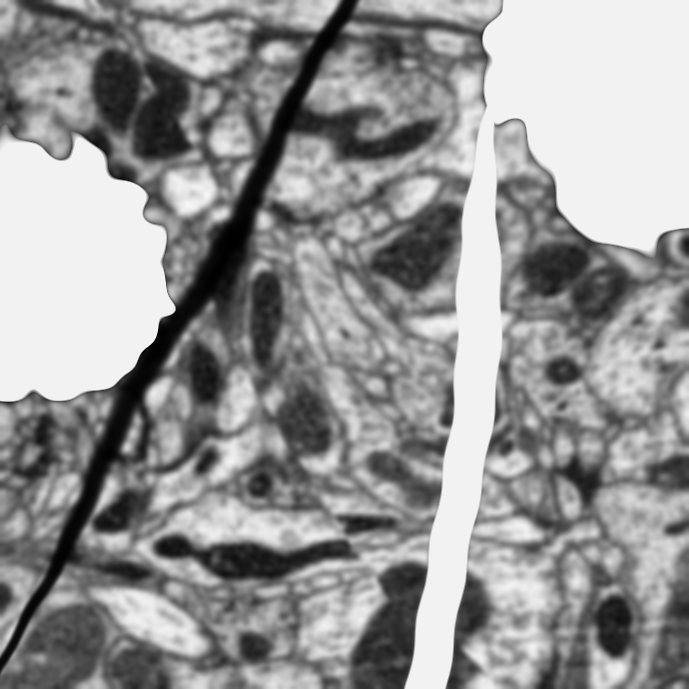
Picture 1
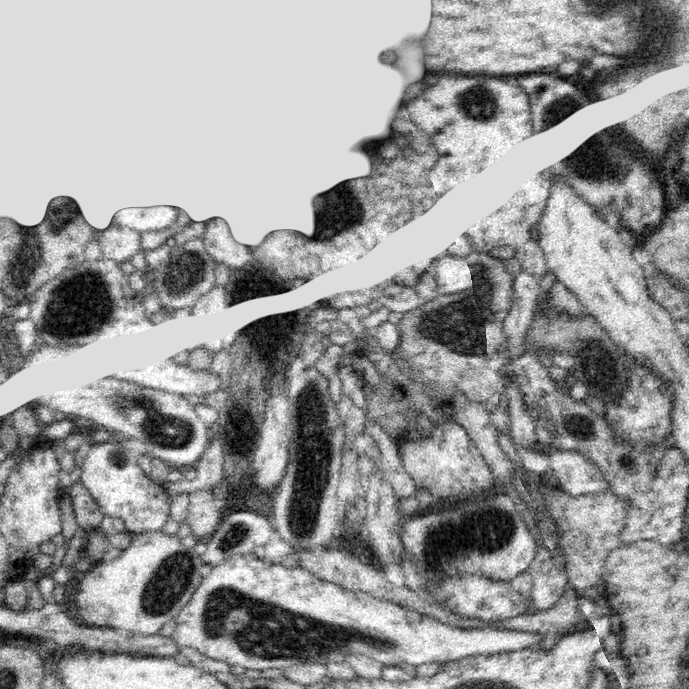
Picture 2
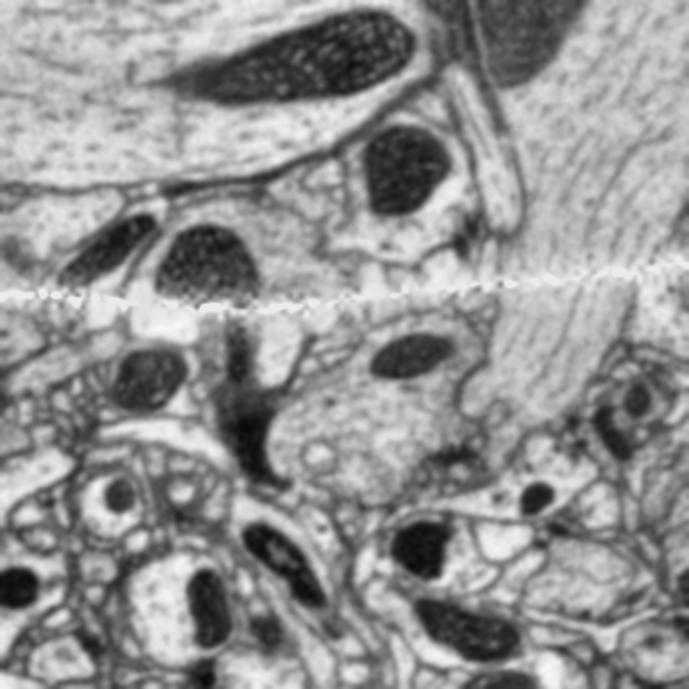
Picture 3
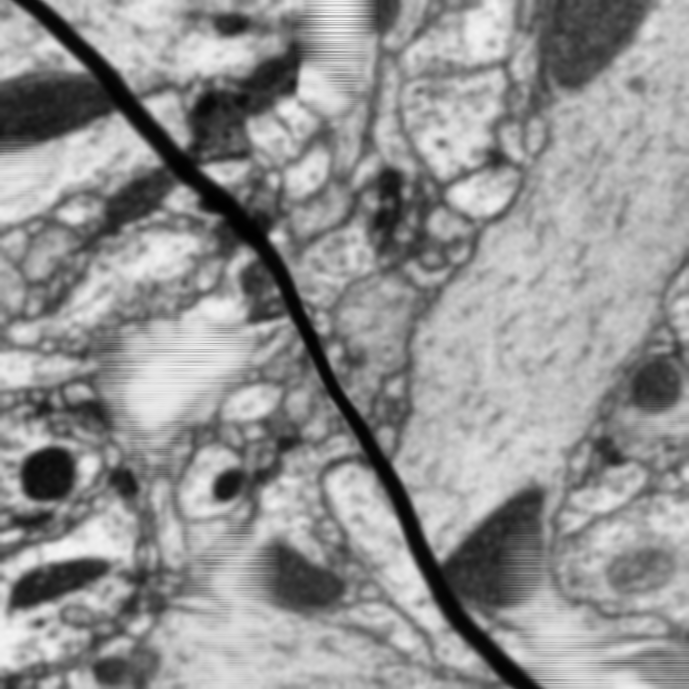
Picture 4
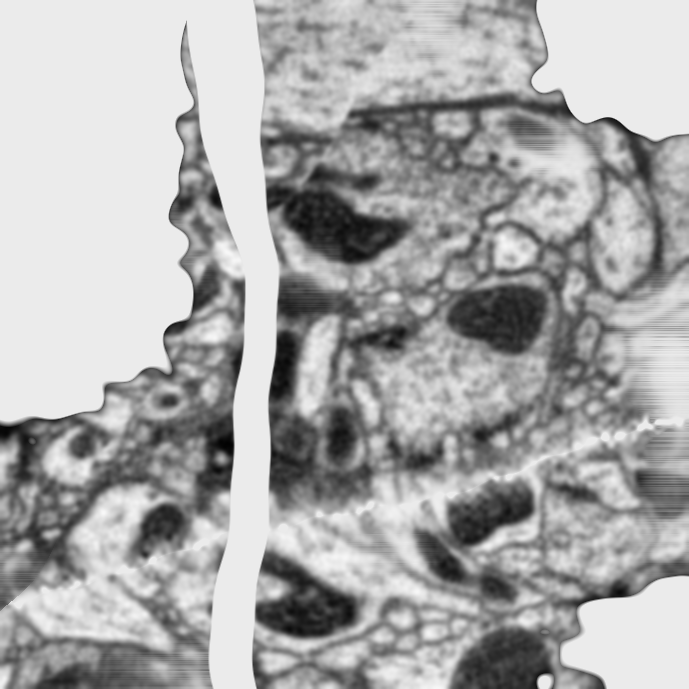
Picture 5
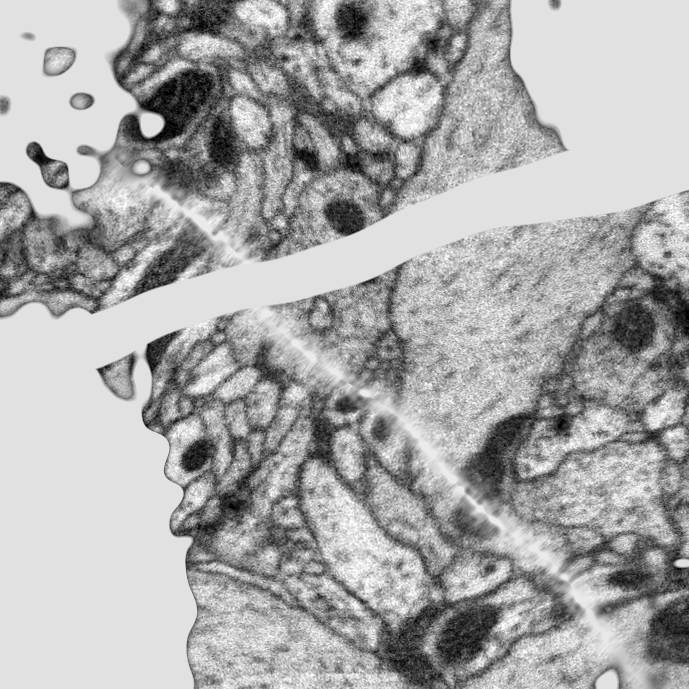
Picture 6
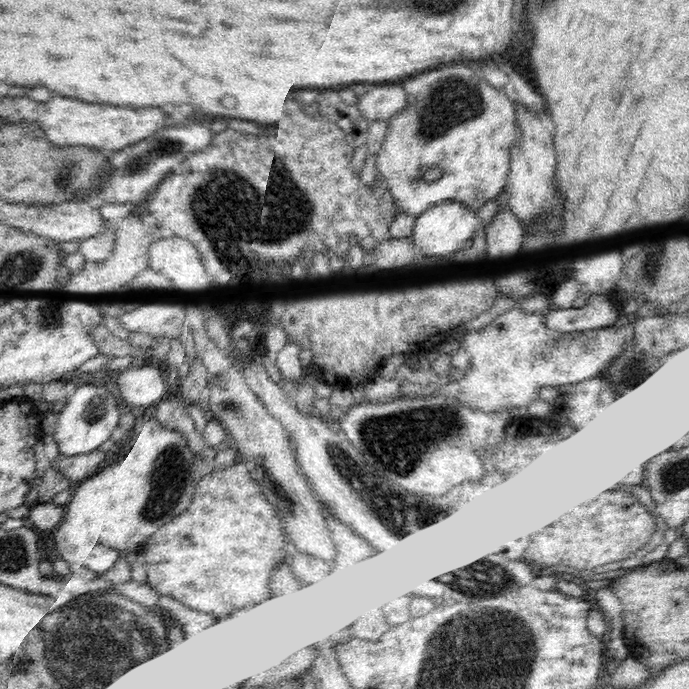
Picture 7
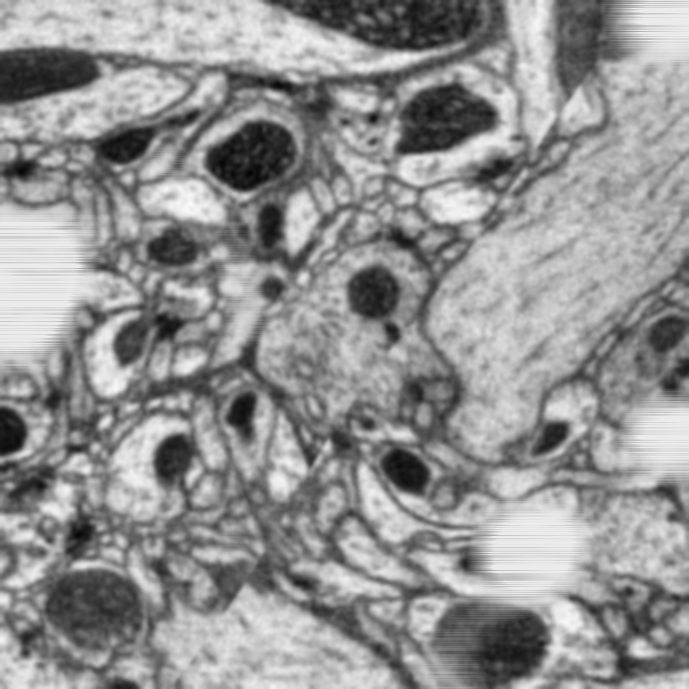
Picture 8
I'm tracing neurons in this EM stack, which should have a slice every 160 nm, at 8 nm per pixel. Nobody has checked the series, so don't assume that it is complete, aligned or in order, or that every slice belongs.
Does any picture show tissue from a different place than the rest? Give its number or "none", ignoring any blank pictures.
none

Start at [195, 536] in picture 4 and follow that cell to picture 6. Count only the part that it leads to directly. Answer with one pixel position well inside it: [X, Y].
[199, 492]

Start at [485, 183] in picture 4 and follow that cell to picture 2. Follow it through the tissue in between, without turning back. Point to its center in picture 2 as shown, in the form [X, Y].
[456, 274]

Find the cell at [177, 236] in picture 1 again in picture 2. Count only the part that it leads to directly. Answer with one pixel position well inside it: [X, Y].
[117, 243]

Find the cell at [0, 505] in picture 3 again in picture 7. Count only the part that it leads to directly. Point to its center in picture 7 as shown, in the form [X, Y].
[55, 335]

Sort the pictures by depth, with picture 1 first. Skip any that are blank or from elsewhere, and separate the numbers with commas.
1, 2, 5, 7, 3, 8, 6, 4

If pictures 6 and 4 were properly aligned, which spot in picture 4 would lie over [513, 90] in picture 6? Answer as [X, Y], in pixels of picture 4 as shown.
[586, 200]

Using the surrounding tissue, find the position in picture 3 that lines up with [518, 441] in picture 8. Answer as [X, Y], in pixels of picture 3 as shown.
[510, 499]

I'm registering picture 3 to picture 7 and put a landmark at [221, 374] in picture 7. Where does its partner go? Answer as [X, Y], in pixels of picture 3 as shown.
[249, 513]

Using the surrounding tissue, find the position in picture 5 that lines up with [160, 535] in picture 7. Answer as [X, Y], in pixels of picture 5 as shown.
[181, 574]

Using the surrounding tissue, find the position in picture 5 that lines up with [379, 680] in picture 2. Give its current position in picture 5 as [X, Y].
[426, 637]

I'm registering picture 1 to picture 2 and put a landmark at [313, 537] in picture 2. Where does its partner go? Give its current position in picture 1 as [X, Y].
[275, 471]

